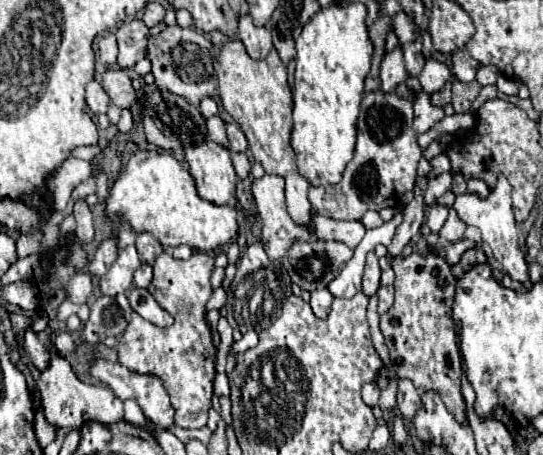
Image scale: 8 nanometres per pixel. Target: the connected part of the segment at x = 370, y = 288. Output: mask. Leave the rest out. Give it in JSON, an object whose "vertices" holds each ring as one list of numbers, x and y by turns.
{"vertices":[[370,251,366,257,366,273,364,273,364,281,362,281,362,291,370,297,378,291,380,287,380,265,378,265,378,257]]}

